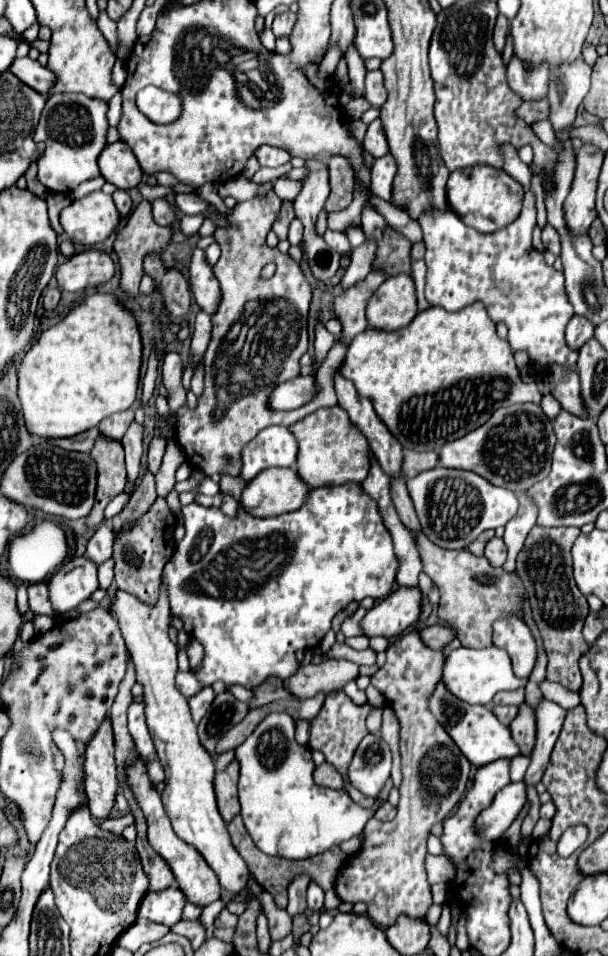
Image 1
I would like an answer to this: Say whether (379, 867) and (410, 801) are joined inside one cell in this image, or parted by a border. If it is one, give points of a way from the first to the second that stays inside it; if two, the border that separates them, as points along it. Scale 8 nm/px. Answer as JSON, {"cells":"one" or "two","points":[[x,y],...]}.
{"cells":"one","points":[[405,836]]}

